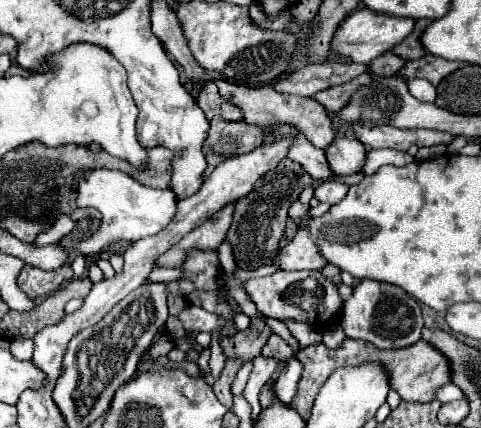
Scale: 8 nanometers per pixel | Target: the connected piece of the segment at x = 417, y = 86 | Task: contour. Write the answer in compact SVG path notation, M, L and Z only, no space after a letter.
M408 79L408 89L418 101L430 101L432 103L436 97L436 87L424 79Z

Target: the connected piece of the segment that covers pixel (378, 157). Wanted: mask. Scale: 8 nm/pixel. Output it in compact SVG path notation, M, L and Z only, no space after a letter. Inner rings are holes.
M376 149L376 151L368 151L368 159L364 165L364 175L372 175L376 173L382 165L408 165L412 163L414 157L406 151L396 151L396 149Z

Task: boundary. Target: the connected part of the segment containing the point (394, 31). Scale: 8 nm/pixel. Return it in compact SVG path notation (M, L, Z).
M362 7L358 11L354 11L352 15L348 15L344 19L344 23L340 23L334 39L332 39L332 47L336 49L336 53L348 61L358 61L358 63L368 63L380 55L384 55L386 51L394 49L400 41L404 41L404 37L408 37L408 33L412 33L414 29L414 19L412 17L394 17L394 15L386 15L386 13L376 13L368 7Z

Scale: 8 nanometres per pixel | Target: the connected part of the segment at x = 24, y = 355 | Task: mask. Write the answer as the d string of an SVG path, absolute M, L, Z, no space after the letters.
M14 339L14 341L10 341L10 353L16 359L32 359L32 341L30 339Z

